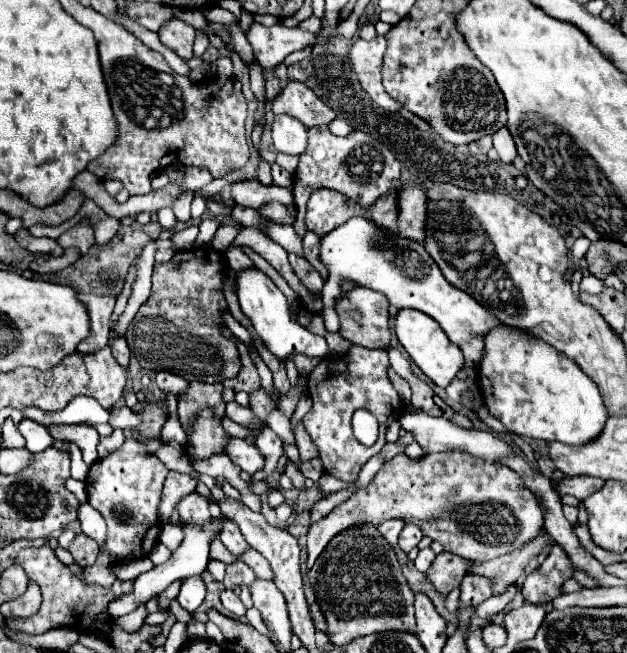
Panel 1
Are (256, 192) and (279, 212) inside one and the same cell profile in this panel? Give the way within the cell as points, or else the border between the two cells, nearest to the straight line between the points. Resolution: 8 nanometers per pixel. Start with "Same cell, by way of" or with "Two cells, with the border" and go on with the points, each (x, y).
Two cells, with the border (259, 210), (260, 208), (264, 207), (264, 204), (273, 201), (288, 206)

